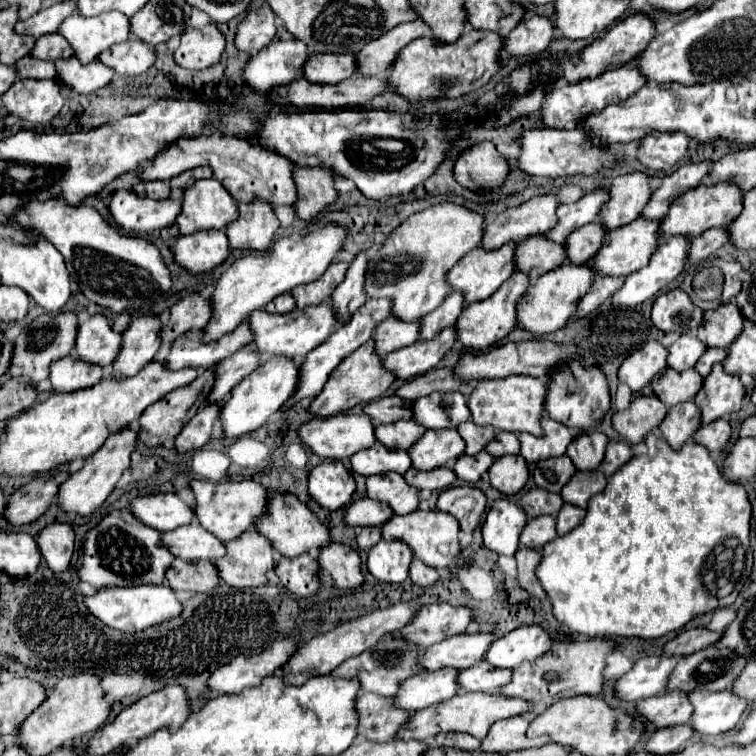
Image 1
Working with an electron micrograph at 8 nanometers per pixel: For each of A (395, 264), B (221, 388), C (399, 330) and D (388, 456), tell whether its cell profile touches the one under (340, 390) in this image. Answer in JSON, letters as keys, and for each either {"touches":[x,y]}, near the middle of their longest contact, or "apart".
{"A":"apart","B":"apart","C":{"touches":[376,347]},"D":"apart"}

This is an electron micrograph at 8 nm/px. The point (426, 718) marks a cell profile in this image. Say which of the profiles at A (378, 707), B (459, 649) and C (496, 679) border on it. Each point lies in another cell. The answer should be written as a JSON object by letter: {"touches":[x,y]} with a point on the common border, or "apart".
{"A":{"touches":[404,726]},"B":"apart","C":{"touches":[480,691]}}

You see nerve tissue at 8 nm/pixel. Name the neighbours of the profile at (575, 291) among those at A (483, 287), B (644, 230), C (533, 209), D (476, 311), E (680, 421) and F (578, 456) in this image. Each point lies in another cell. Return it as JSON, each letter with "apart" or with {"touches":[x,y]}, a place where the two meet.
{"A":"apart","B":{"touches":[591,269]},"C":"apart","D":{"touches":[518,301]},"E":"apart","F":"apart"}

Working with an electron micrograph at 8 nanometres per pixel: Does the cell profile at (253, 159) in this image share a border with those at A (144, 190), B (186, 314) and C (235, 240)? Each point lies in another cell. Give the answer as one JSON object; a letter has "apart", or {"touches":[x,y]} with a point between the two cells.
{"A":{"touches":[153,179]},"B":"apart","C":{"touches":[258,198]}}

